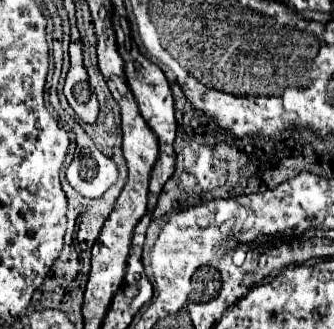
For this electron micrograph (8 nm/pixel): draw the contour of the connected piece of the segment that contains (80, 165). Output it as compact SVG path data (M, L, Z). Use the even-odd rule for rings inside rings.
M80 125L76 133L76 151L70 167L66 169L68 183L84 197L98 199L102 197L118 179L118 167L102 151L96 149L92 139L84 133Z

